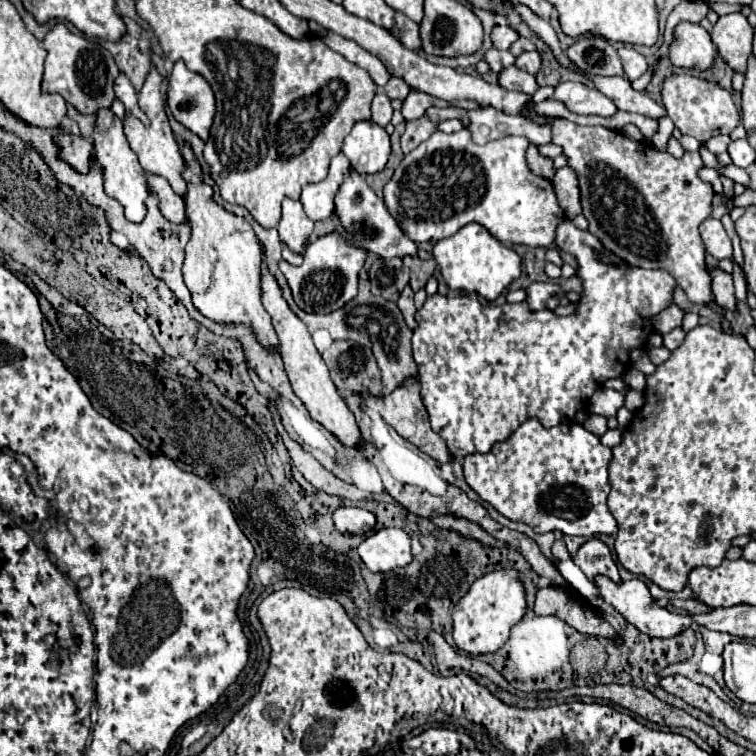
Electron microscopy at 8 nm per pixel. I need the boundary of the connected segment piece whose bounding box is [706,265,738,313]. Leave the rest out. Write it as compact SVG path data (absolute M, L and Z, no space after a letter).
M706 265L706 269L710 271L712 277L712 293L714 293L714 303L724 309L724 311L738 311L738 303L736 303L736 293L734 293L734 283L732 283L732 275L722 271L720 267L710 267Z

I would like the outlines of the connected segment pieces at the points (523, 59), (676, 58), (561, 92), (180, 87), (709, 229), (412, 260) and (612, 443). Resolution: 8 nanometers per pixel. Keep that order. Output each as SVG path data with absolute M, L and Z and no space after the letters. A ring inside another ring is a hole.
M528 51L528 53L522 53L518 59L516 59L516 67L536 75L542 67L542 59L540 59L540 53L538 51Z
M680 21L674 29L674 41L668 49L672 65L686 69L710 69L716 55L716 47L704 27L698 23Z
M566 81L556 85L550 99L562 101L572 113L580 115L600 115L600 117L612 117L618 113L616 105L604 97L596 87L576 81Z
M176 61L170 73L168 107L184 127L194 131L204 141L208 139L216 113L214 93L208 81L202 75L190 71L182 61Z
M708 217L702 225L700 225L700 235L704 239L706 251L714 257L714 259L724 259L724 257L732 257L732 241L726 235L722 221Z
M404 257L404 265L408 265L408 269L410 269L410 287L412 287L412 291L422 289L426 285L428 277L436 269L434 259L422 261L422 259L416 259L416 257Z
M608 429L606 435L600 437L600 441L608 447L616 447L618 443L622 443L622 431L620 429Z

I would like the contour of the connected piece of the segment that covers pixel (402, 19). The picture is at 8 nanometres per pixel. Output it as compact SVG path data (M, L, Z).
M396 13L396 29L398 29L398 39L402 41L404 47L420 53L422 51L422 39L420 39L420 25L414 23L412 19L406 19L406 15Z

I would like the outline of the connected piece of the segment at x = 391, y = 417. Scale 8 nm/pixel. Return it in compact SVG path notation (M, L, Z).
M416 375L410 377L410 379L404 379L402 387L396 387L390 395L382 395L382 397L362 395L362 405L364 407L370 407L370 409L376 409L378 415L392 429L396 429L396 433L400 437L404 437L406 441L414 443L420 451L424 451L426 455L430 455L438 463L450 463L450 459L454 459L454 455L450 455L450 451L446 447L446 441L436 431L432 431L432 427L430 427L430 419L426 415L426 407L424 407L422 397L420 397L420 381L418 381Z

